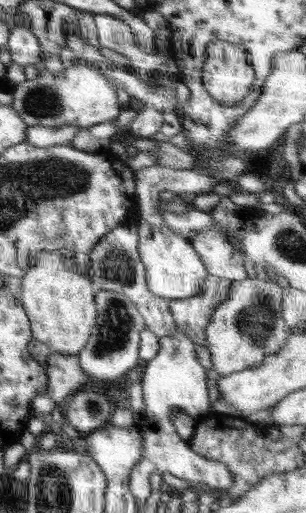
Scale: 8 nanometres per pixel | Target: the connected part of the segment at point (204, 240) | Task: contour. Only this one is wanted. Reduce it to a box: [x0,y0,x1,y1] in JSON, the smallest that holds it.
[189,229,248,282]

